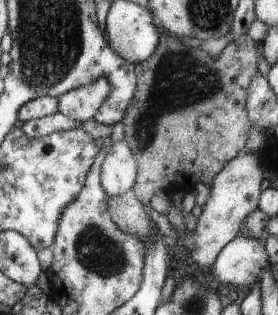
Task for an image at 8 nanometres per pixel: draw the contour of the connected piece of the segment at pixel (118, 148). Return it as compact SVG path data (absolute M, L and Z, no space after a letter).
M125 139L111 142L102 159L101 188L107 195L130 190L137 179L137 159Z

